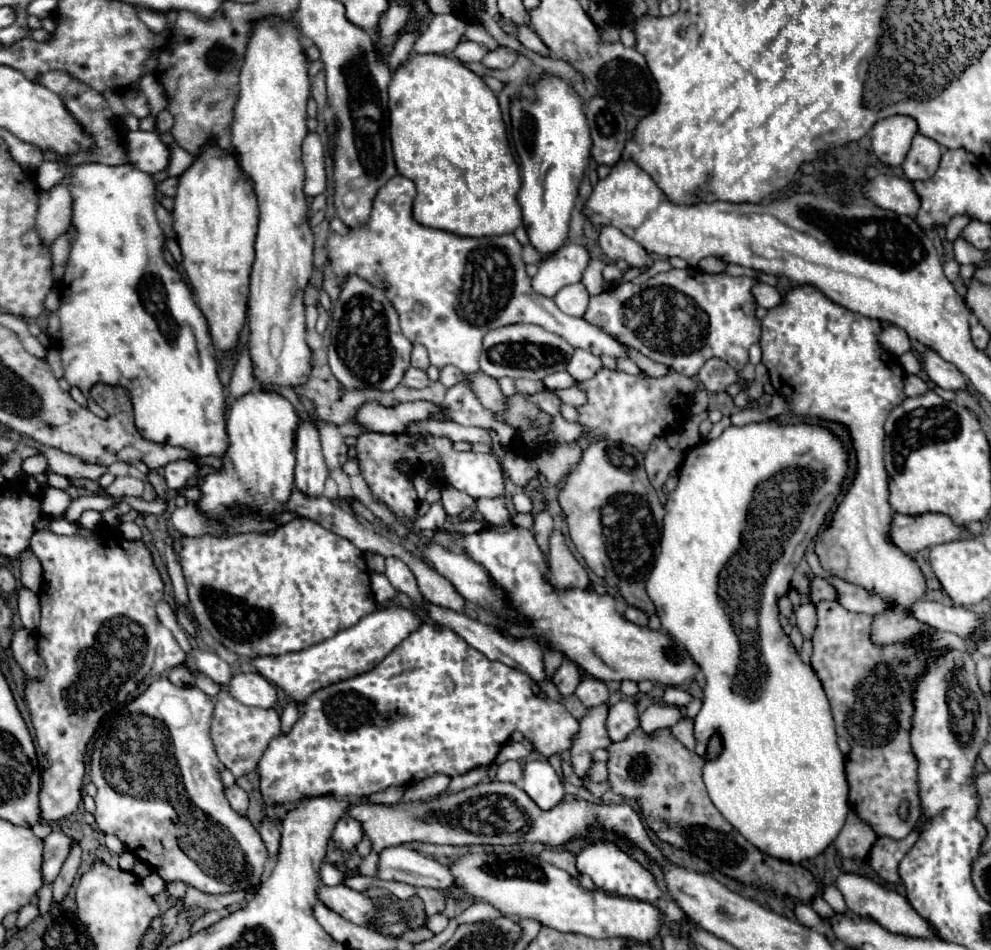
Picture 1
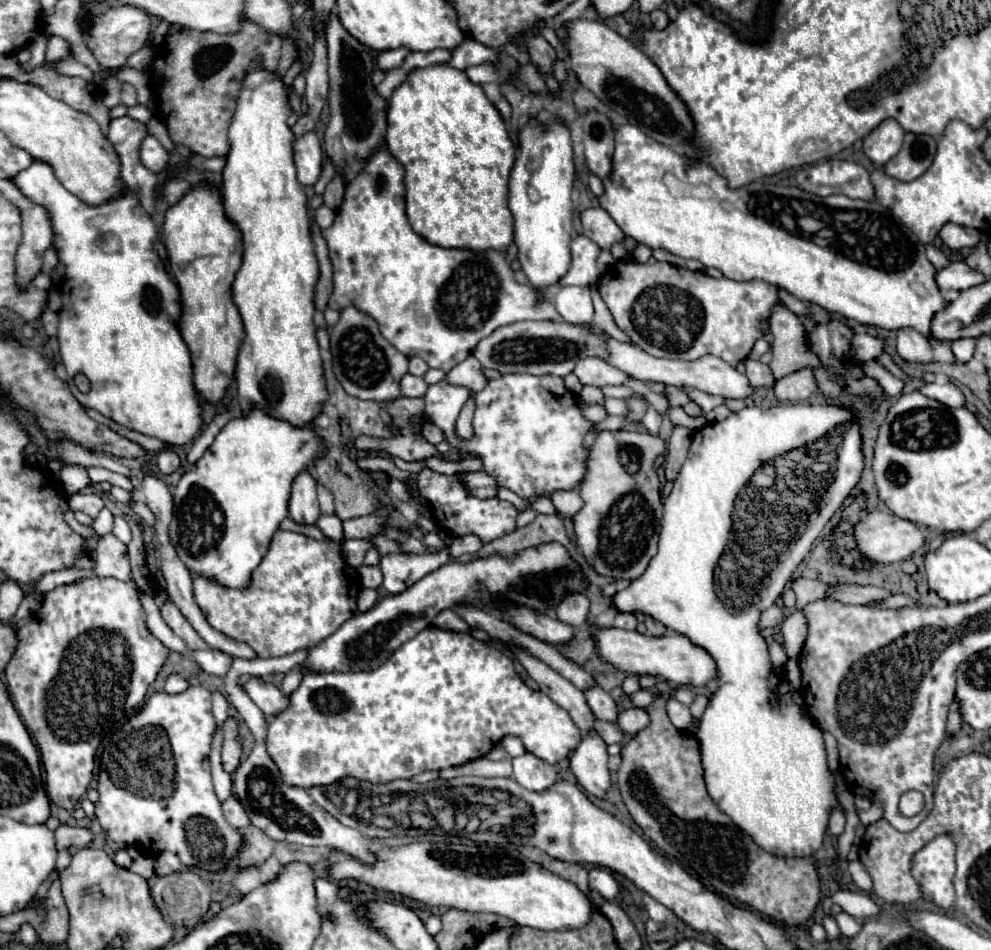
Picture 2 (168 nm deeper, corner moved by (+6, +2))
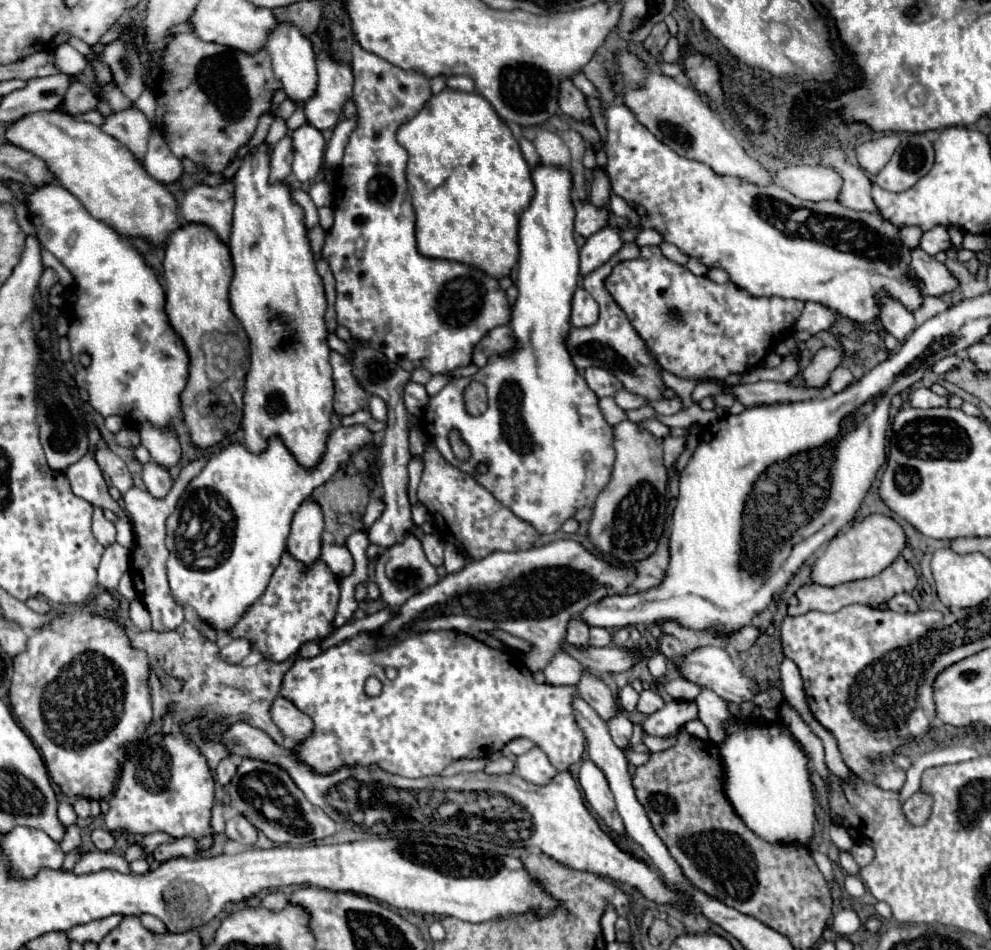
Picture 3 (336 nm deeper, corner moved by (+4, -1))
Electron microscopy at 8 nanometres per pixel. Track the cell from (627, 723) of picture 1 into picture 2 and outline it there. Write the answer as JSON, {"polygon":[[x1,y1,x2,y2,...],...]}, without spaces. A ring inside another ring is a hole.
{"polygon":[[632,707,632,709,626,709,618,715,618,725,626,735,634,737,638,731,642,731,644,727,650,725,650,717,648,717,646,709]]}

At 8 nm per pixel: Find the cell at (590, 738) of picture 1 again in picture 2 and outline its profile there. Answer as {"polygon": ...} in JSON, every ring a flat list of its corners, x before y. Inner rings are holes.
{"polygon":[[596,731,580,741,580,745,570,755,570,769,576,775,578,783,594,797,604,799,610,789,610,771,608,771,608,753,606,743]]}

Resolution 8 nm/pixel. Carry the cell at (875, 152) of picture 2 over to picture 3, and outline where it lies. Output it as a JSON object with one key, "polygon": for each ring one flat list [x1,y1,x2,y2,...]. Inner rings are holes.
{"polygon":[[886,134,860,144,856,148,856,156,866,172,876,174,880,172,880,168,884,168,884,164,888,164,888,160,892,158,898,146,900,146,900,138,896,134]]}

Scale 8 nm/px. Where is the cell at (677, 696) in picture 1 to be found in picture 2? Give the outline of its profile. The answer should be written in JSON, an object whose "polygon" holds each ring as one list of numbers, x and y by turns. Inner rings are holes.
{"polygon":[[640,689,640,691,636,691,636,693,630,695,630,701,636,707,648,707,652,703,652,699,654,699,654,693,650,693,646,689]]}

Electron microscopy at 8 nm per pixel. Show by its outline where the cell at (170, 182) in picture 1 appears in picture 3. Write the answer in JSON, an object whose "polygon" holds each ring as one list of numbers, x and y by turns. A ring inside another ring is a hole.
{"polygon":[[228,180,220,186,194,184,180,202,180,216,186,222,204,222,228,242,234,208,234,184]]}

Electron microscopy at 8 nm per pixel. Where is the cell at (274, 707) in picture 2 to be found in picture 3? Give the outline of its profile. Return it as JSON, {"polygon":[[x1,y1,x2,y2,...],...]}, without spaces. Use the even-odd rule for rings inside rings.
{"polygon":[[276,696,270,706,270,716,274,724,282,730,282,734,290,740,300,742,312,732,312,720,284,696]]}

